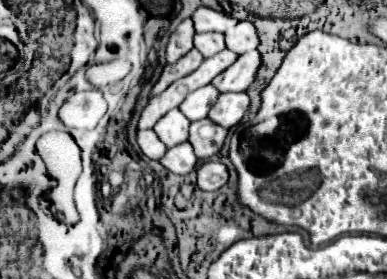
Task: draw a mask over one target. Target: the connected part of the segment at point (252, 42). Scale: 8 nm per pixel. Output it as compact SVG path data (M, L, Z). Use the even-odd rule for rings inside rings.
M238 22L236 28L226 34L226 46L228 46L228 50L232 50L236 54L256 50L258 44L260 44L260 38L258 38L258 32L252 22Z

